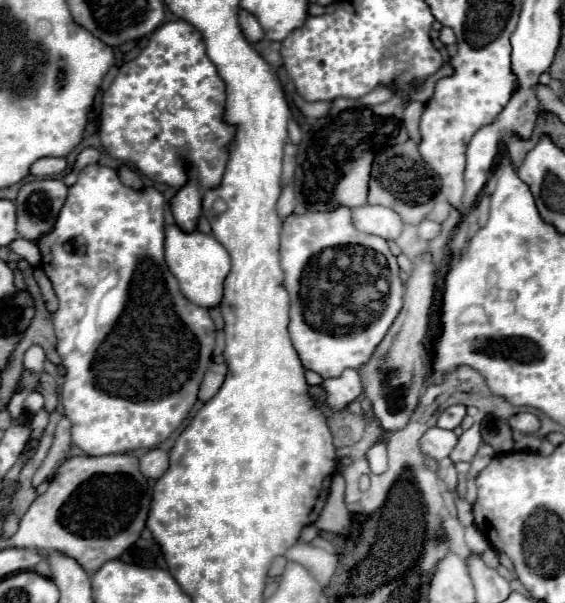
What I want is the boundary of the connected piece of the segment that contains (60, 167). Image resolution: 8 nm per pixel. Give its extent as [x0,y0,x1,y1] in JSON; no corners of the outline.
[31,157,67,177]

